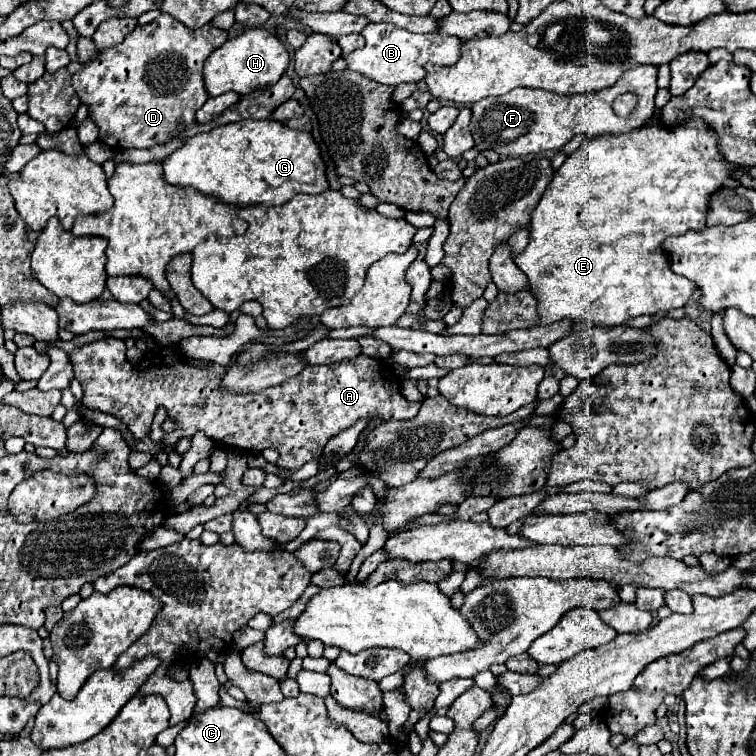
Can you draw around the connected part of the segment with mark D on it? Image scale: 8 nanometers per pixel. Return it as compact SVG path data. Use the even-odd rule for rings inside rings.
M162 14L150 24L136 26L122 44L106 48L98 54L94 62L90 62L84 70L76 72L72 78L74 90L84 104L90 108L90 116L100 128L100 142L108 144L114 150L126 148L152 148L164 144L166 140L178 138L188 126L196 122L196 110L208 100L208 92L202 80L202 64L228 40L228 32L202 26L202 28L188 28L182 22L176 22L170 14Z

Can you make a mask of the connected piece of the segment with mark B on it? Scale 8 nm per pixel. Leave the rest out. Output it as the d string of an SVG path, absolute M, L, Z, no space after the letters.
M368 24L364 28L366 46L354 50L346 56L346 68L358 74L364 74L380 84L396 86L402 82L422 82L426 76L424 64L438 64L438 66L452 66L460 60L460 50L464 40L456 36L442 36L442 34L412 34L404 28L396 28L392 24Z

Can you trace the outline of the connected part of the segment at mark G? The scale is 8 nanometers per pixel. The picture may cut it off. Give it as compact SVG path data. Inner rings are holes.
M240 120L236 124L224 124L210 132L200 132L188 142L166 156L162 160L162 172L166 172L166 182L172 186L184 186L184 188L196 188L198 192L206 196L214 196L222 200L224 204L232 204L238 208L254 206L254 204L284 204L292 196L304 192L304 194L318 194L328 188L326 176L324 176L324 162L320 158L320 150L312 136L308 132L292 130L276 120Z

